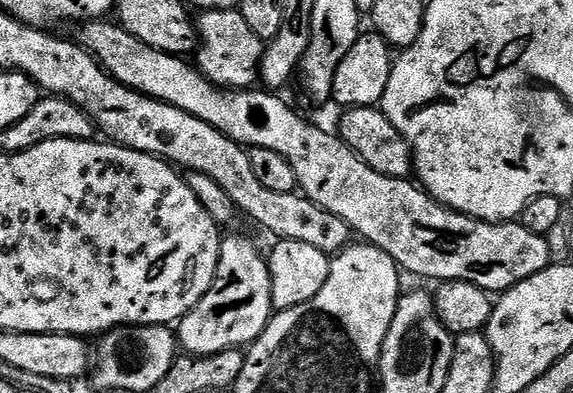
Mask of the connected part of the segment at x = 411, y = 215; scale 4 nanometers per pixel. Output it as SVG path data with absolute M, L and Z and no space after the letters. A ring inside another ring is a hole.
M88 21L79 28L78 42L100 62L100 66L112 78L130 89L150 99L169 103L171 107L182 109L202 121L206 125L214 125L226 137L230 137L241 147L257 147L270 149L278 153L278 157L286 157L290 161L290 169L294 169L297 188L304 198L317 203L322 209L334 213L334 217L342 217L353 232L363 242L390 253L390 257L401 272L421 275L424 279L435 281L466 281L470 285L478 285L489 293L503 293L514 285L526 281L526 277L534 277L534 273L542 273L542 269L550 266L550 249L545 236L530 233L518 221L506 223L487 223L481 219L472 219L449 207L436 202L423 187L408 179L386 177L382 173L374 173L370 165L356 156L339 137L339 134L323 131L312 123L300 119L300 115L279 94L267 89L225 89L211 83L187 58L178 55L167 55L134 37L122 26L109 21Z

